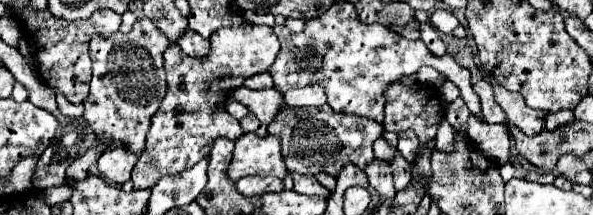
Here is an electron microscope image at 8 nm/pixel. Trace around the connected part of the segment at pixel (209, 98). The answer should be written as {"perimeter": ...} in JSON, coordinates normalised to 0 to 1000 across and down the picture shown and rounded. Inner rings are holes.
{"perimeter":[[[405,112],[395,130],[371,130],[354,177],[358,233],[347,270],[320,270],[297,205],[277,242],[277,326],[283,428],[256,549],[250,660],[223,791],[226,874],[256,874],[280,809],[304,809],[351,726],[364,642],[398,651],[411,623],[405,567],[381,521],[381,465],[395,391],[408,391],[405,353],[381,344],[438,344],[449,335],[469,233],[472,195],[455,121]]]}

